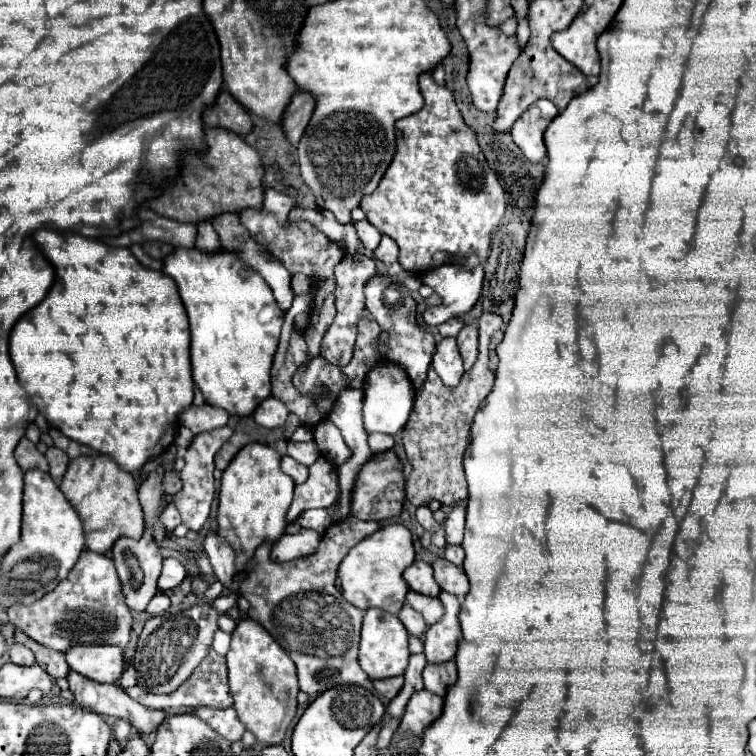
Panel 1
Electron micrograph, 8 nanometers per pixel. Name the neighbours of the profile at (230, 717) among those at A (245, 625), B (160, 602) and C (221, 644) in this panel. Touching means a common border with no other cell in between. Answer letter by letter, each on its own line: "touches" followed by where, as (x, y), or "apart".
A: touches (239, 719)
B: apart
C: apart

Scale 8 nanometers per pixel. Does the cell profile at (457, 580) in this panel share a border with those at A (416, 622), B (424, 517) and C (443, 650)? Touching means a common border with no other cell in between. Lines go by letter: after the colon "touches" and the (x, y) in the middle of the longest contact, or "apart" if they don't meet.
A: apart
B: apart
C: touches (451, 593)

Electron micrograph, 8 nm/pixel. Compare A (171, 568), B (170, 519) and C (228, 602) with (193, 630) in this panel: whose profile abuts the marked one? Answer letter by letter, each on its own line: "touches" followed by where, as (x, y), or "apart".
A: apart
B: apart
C: touches (215, 608)

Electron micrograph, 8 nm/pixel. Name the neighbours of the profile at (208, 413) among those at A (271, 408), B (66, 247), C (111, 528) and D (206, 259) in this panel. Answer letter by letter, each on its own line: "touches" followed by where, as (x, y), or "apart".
A: apart
B: touches (181, 411)
C: apart
D: touches (219, 407)

